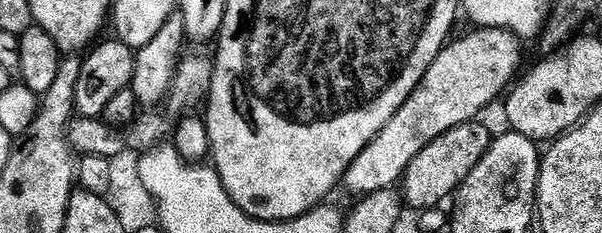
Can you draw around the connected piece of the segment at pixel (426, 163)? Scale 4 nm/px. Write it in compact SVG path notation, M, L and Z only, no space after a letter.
M481 121L465 122L432 140L412 164L408 164L400 183L404 202L415 212L423 212L434 207L441 207L446 197L457 195L458 189L464 184L466 177L480 164L480 160L488 152L492 141L492 133L486 126L481 126Z

